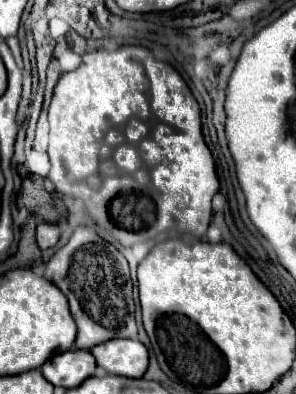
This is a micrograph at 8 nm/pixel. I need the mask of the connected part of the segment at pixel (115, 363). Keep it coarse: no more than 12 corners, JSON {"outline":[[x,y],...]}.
{"outline":[[109,339],[91,349],[107,373],[143,377],[149,355],[137,339]]}

